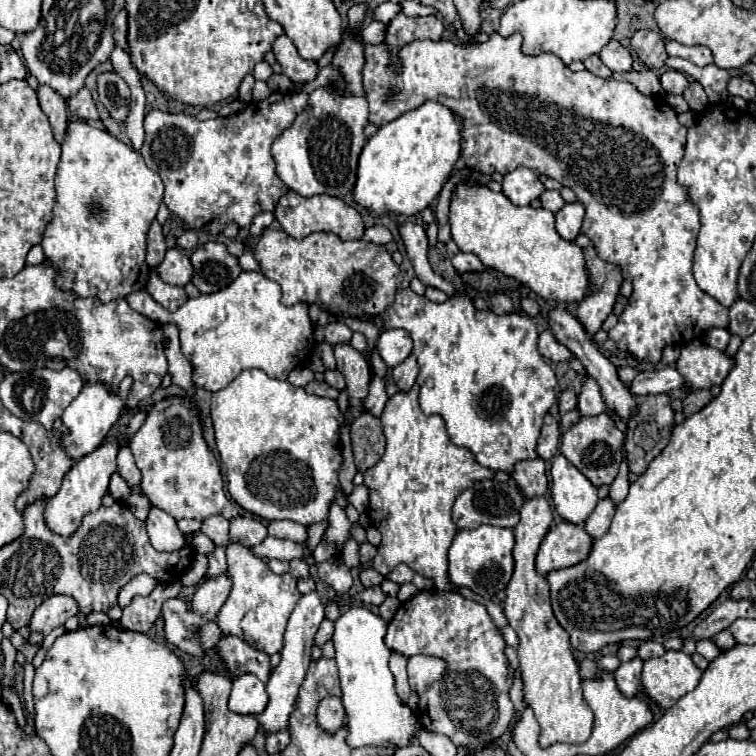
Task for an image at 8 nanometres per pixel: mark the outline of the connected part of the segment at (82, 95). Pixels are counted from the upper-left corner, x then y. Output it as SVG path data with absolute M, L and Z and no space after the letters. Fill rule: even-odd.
M81 89L75 97L71 97L67 101L69 105L69 111L77 117L77 119L83 119L83 121L89 121L89 119L99 119L99 113L95 109L95 103L91 99L91 93L89 89Z

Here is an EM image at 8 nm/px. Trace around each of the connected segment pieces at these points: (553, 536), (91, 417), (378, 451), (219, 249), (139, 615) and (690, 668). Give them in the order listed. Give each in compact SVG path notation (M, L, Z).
M561 521L543 539L537 553L537 571L547 575L555 569L565 569L589 557L593 537L581 527Z
M125 377L121 381L117 395L113 395L109 391L109 387L105 387L101 383L97 383L97 385L87 383L83 387L83 391L79 393L79 397L65 409L61 421L67 427L67 433L61 437L61 445L63 445L63 449L67 451L67 455L73 461L79 461L81 457L95 451L101 445L101 441L107 437L111 425L119 419L119 415L121 415L121 411L125 407L125 397L127 397L129 389L131 389L131 377Z
M361 411L361 415L351 423L351 441L357 469L365 471L373 467L385 449L385 435L379 417Z
M213 241L193 251L191 265L193 265L191 283L201 293L215 293L217 289L225 289L241 273L237 257L233 257L223 243Z
M159 583L151 595L147 597L133 597L133 601L123 607L123 617L121 617L121 625L129 631L139 631L139 633L147 633L155 619L161 613L161 605L171 599L177 597L181 593L181 583Z
M665 651L657 659L647 659L641 673L641 683L651 701L669 709L681 695L693 691L701 681L703 671L683 651Z

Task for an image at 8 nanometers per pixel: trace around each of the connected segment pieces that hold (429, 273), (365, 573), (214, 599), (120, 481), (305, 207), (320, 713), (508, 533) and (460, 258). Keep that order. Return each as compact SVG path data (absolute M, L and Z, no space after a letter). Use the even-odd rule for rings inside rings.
M411 221L401 223L399 225L399 235L401 235L403 243L405 243L407 257L411 259L417 277L425 285L433 285L433 287L445 291L449 297L453 297L457 293L455 287L449 281L445 281L443 277L435 275L435 271L431 269L431 265L427 261L427 233L425 233L423 225L417 225L417 223L411 223Z
M363 569L361 571L361 583L363 587L373 587L373 585L381 585L381 581L385 579L381 573L377 573L375 569Z
M227 573L219 575L219 577L205 579L197 587L197 591L195 591L193 599L191 599L191 609L195 613L199 613L201 617L211 621L211 619L217 617L217 613L219 613L221 605L225 603L229 591L231 591L231 579L229 579Z
M115 473L115 475L111 477L109 493L113 495L113 499L115 499L115 501L119 501L119 503L125 503L125 501L127 501L127 497L131 495L131 489L129 489L129 485L125 483L125 479L123 479L119 473Z
M295 191L285 193L277 207L275 207L275 219L281 223L281 229L295 237L295 239L305 239L311 233L317 231L331 231L335 235L339 235L341 239L349 241L349 239L361 239L365 225L363 219L359 215L359 211L347 203L343 203L339 197L331 197L331 195L315 195L315 197L301 197Z
M327 697L319 703L317 707L317 721L321 729L335 733L339 727L345 725L345 713L343 713L343 703L337 697Z
M481 525L477 529L463 529L455 535L449 553L449 579L457 587L467 587L481 597L493 597L503 591L513 575L513 545L515 537L511 529Z
M457 253L451 259L453 267L457 273L469 273L469 271L483 271L483 263L479 261L479 257L475 257L473 253Z

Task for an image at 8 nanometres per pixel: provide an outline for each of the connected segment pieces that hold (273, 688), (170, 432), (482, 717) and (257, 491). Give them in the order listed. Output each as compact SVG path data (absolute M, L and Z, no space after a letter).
M317 591L313 593L307 593L307 595L301 595L301 599L297 601L291 617L289 617L289 623L287 623L287 631L285 631L285 645L281 649L281 663L275 667L269 683L267 683L267 693L269 693L269 703L265 707L263 713L257 715L257 721L259 725L263 727L263 731L269 735L269 733L277 733L277 731L287 731L289 729L289 715L295 711L295 705L297 705L297 693L299 693L299 687L305 679L305 673L307 673L307 667L309 667L309 661L311 661L311 645L313 645L313 637L319 629L319 623L321 619L325 617L323 613L323 601L319 597Z
M175 397L173 403L167 399L155 403L143 427L133 435L129 449L143 473L143 493L153 505L167 511L173 519L205 521L211 515L223 515L225 519L239 517L233 501L225 497L221 469L203 439L197 409L183 397Z
M419 591L411 599L407 599L395 613L395 617L387 625L385 645L401 655L433 655L441 657L449 663L447 673L441 681L433 683L423 695L419 695L419 719L429 717L429 729L441 735L447 735L457 747L481 749L491 741L497 741L503 731L509 729L513 719L513 703L509 699L509 689L513 685L513 671L505 657L505 639L501 631L491 621L485 605L465 599L455 591Z
M247 369L227 387L213 393L211 421L227 473L227 489L233 501L237 501L245 511L267 521L291 519L309 527L327 519L329 507L337 495L337 473L341 465L339 427L343 423L343 413L335 399L309 395L303 387L273 379L261 369Z

